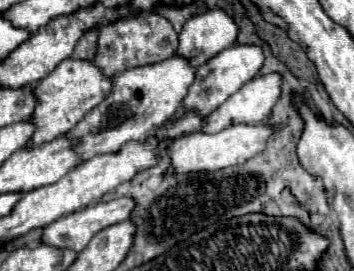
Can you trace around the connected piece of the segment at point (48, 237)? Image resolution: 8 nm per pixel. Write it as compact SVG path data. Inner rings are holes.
M127 197L109 203L89 205L47 225L43 229L41 243L57 249L73 249L75 253L79 253L97 231L129 219L131 207L135 207L135 203Z

